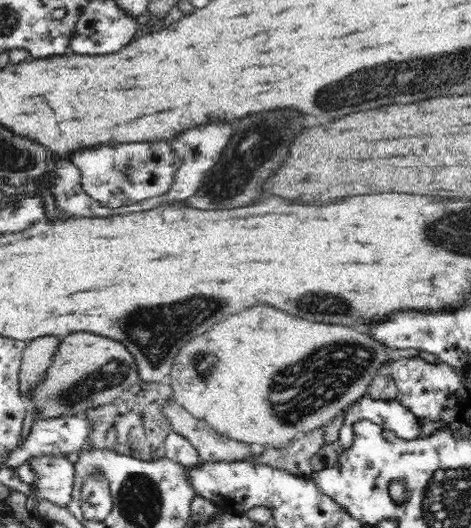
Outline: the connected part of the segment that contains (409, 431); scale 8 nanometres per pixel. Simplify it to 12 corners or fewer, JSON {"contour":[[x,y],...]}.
{"contour":[[366,396],[341,410],[336,444],[348,450],[351,425],[368,418],[398,438],[418,438],[420,423],[395,400]]}

